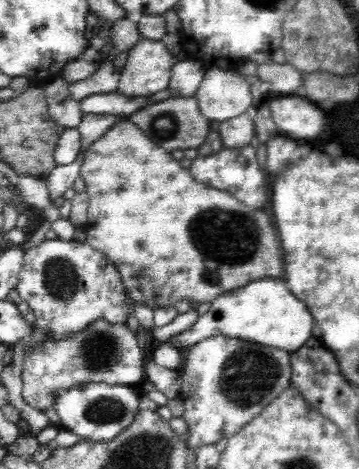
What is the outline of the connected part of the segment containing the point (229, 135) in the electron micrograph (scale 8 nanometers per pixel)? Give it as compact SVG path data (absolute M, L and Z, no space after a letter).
M252 111L221 122L217 133L224 148L239 149L255 144L255 126Z

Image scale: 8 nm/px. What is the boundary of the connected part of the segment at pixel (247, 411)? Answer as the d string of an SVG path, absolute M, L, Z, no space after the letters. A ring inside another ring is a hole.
M214 332L189 348L183 370L179 374L182 378L179 398L184 403L184 414L181 417L188 426L186 447L187 451L192 451L214 445L222 438L230 439L243 425L254 420L254 416L258 416L262 408L266 408L283 389L288 388L291 385L290 354Z

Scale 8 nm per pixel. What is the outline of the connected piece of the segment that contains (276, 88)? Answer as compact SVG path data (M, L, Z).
M282 59L259 64L255 75L261 82L270 83L270 92L294 94L294 90L301 90L301 73Z

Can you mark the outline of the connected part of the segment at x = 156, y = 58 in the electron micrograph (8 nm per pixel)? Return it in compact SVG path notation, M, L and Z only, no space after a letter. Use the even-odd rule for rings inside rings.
M142 38L128 51L128 58L121 70L117 91L128 97L152 96L155 92L167 90L172 78L174 58L160 40Z

